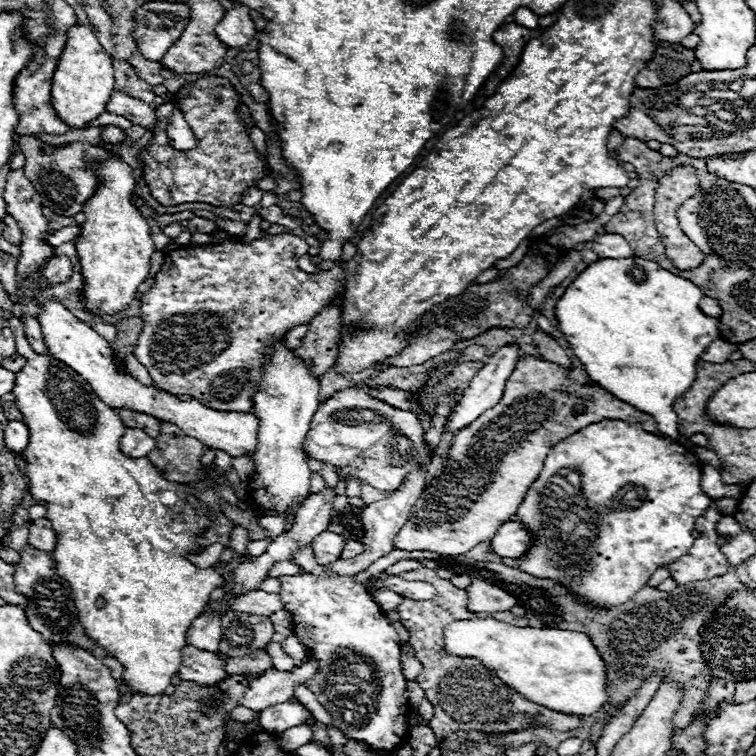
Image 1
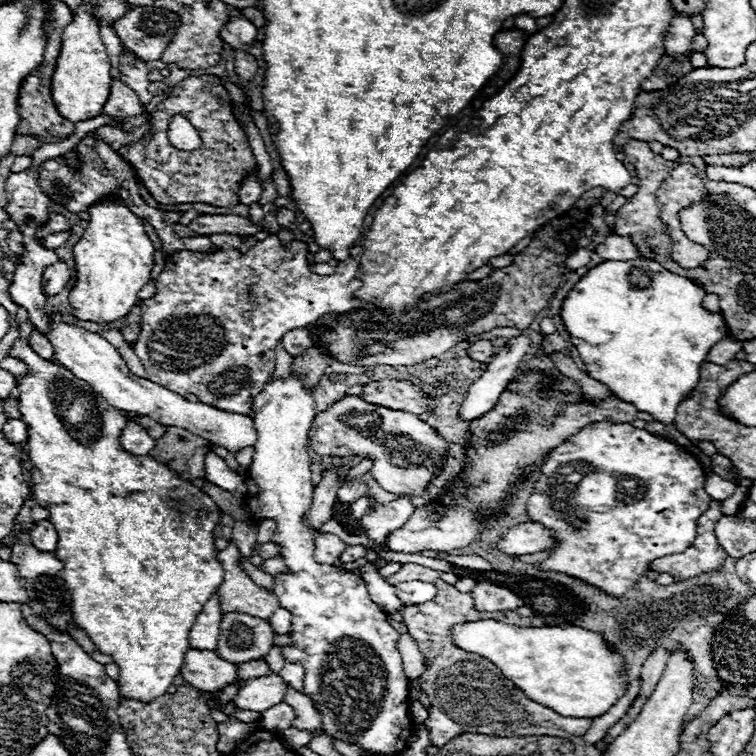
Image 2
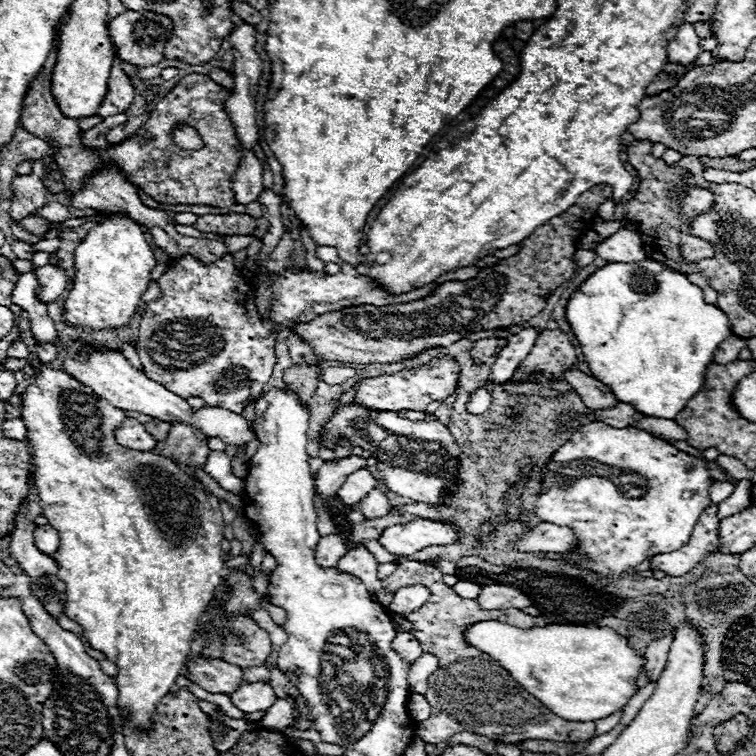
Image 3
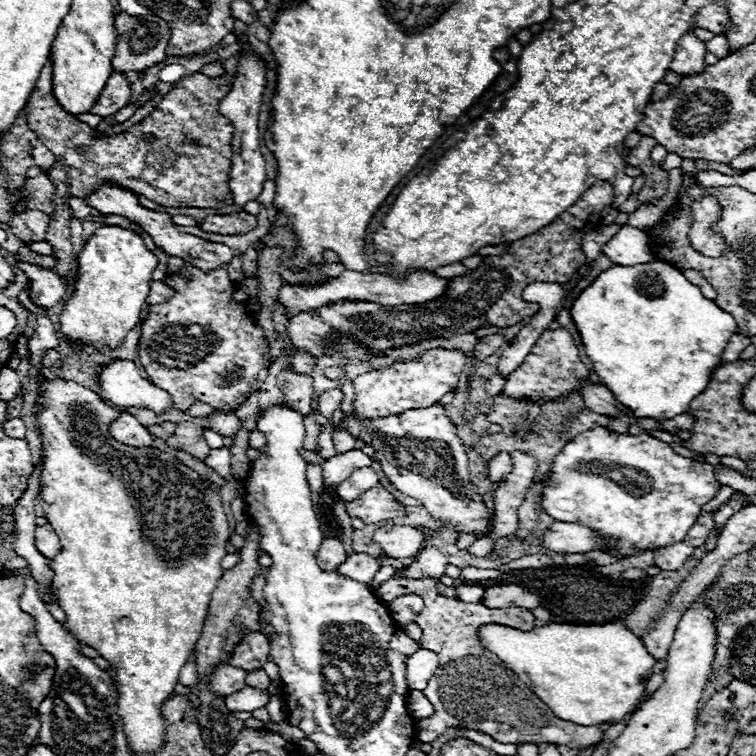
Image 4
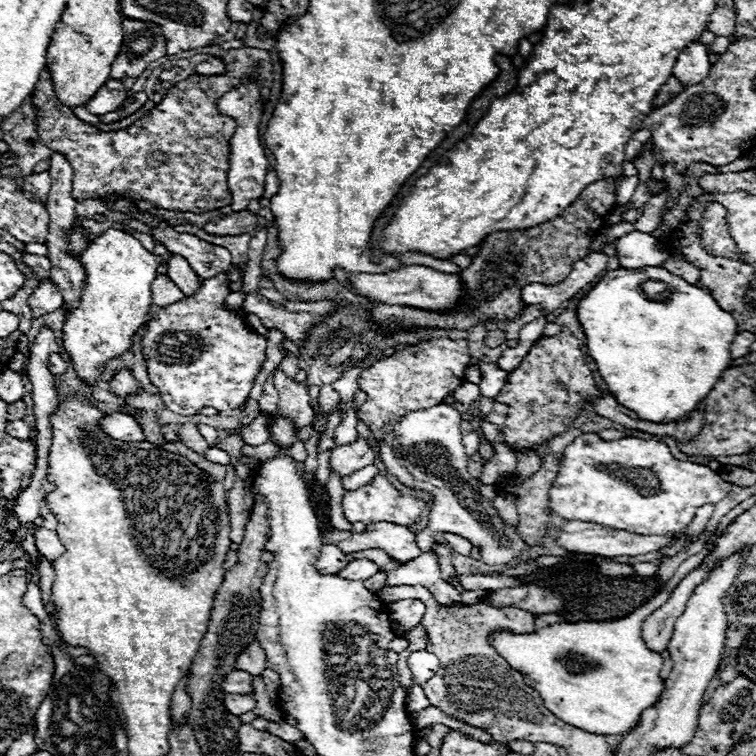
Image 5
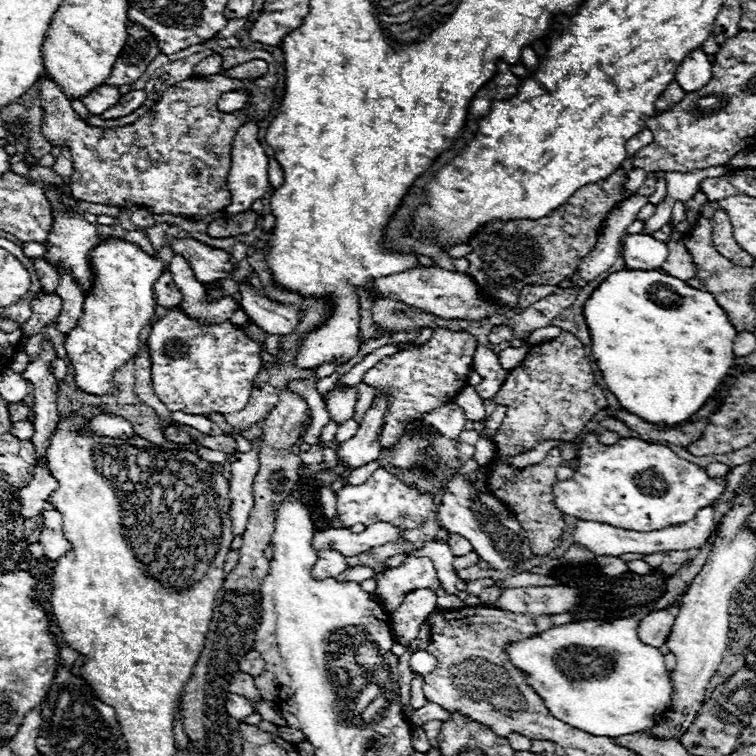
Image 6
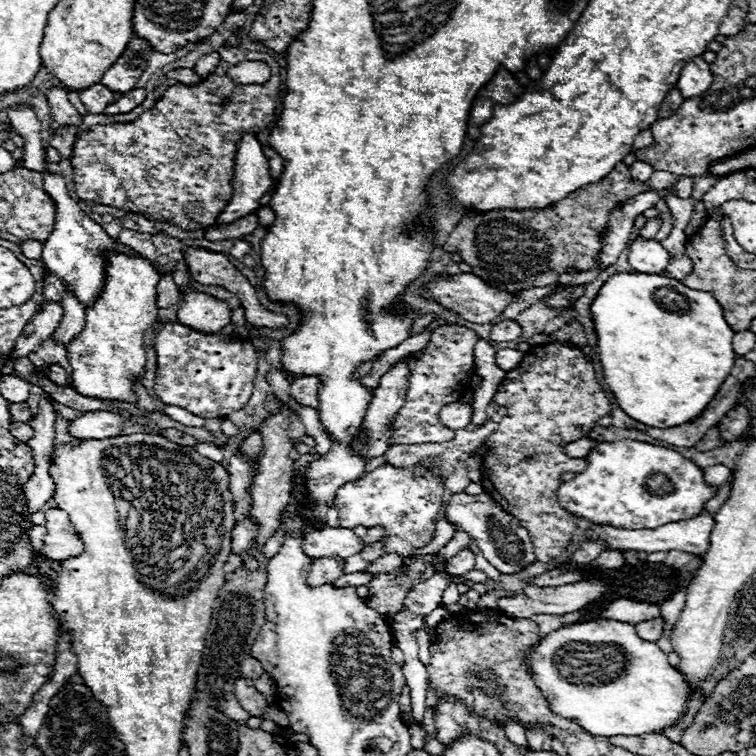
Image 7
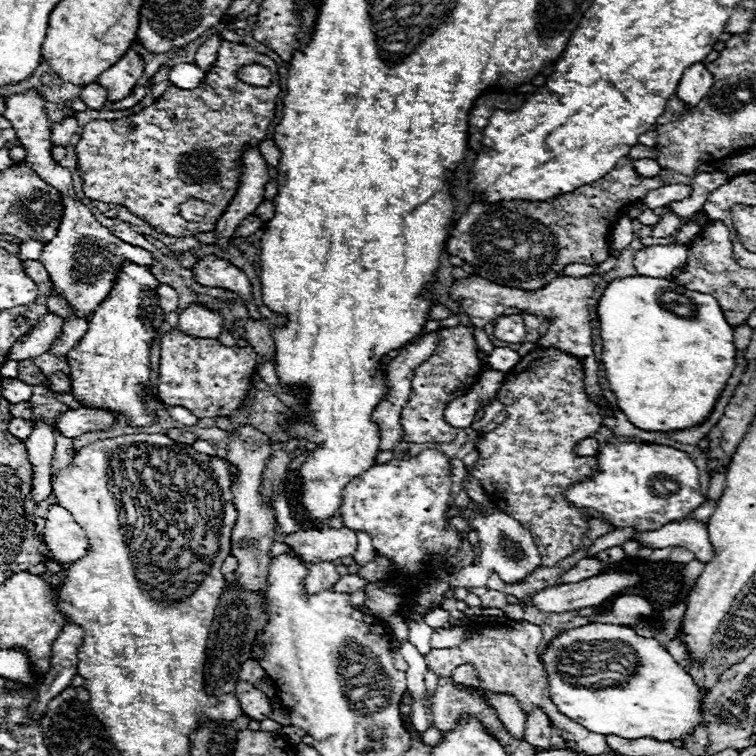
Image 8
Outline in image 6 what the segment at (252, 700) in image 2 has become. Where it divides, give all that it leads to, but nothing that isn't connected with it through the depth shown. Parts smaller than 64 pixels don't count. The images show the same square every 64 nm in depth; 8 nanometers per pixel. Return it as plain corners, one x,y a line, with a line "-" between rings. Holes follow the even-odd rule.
228,694
228,708
226,712
236,718
236,720
242,720
246,716
250,716
254,710
252,710
252,704
246,704
246,700
242,700
242,696
234,696
234,694

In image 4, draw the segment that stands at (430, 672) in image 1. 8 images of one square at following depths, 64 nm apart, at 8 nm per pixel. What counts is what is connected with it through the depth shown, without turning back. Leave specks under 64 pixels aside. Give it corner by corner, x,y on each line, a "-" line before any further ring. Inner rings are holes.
398,572
376,590
376,594
386,602
410,592
418,592
424,600
424,610
416,620
416,624
422,628
422,648
436,652
440,658
438,672
430,678
424,690
424,696
434,706
434,714
416,724
416,738
420,742
432,742
438,734
452,726
482,730
504,744
550,742
586,750
602,742
602,730
582,728
554,716
550,708
530,688
526,688
526,684
510,668
502,664
500,658
480,644
478,630
486,624
532,630
536,618
530,610
514,606
486,608
482,602
466,604
456,598
444,598
436,594
432,580
402,580

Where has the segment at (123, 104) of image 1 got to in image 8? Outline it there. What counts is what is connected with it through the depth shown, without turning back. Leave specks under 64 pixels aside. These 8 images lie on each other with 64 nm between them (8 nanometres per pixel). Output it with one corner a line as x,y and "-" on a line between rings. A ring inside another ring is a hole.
96,82
84,86
80,98
90,110
100,110
102,108
102,86
96,84

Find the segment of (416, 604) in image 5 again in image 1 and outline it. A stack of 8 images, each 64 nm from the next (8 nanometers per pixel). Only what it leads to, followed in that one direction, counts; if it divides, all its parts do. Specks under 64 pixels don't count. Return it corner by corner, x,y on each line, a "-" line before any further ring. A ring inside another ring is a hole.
380,572
376,574
376,578
380,578
380,582
390,588
392,592
404,596
404,598
410,598
410,600
430,600
436,596
436,590
432,584
428,582
408,582
408,580
402,580
394,574
386,574
386,572

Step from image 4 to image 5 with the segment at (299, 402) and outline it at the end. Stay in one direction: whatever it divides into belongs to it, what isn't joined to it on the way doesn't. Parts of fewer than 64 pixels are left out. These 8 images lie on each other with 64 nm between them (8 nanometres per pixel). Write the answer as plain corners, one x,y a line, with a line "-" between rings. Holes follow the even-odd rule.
280,370
274,374
274,386
280,394
278,408
276,408
274,416
276,418
290,418
294,428
298,428
298,432
304,426
310,426
314,420
314,410
310,406
308,386
294,382
292,378
284,376
284,372
280,372

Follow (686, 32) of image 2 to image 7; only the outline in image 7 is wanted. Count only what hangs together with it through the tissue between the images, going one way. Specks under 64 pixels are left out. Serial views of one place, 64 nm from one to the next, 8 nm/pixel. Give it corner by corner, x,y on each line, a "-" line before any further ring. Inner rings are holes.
702,58
686,64
682,76
678,78
678,90
684,100
700,96
710,88
710,84
712,84
712,72

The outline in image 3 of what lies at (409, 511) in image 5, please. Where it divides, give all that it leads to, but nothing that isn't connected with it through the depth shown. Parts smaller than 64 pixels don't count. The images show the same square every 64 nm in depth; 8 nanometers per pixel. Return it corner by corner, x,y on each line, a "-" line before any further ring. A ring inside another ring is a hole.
372,488
360,502
354,504
354,508
362,512
364,520
378,520
394,512
394,506
388,502
386,494
378,488

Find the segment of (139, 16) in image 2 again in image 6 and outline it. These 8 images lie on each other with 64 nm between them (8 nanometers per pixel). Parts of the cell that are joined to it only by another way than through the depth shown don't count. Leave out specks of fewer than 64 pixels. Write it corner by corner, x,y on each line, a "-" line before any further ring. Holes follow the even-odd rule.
130,24
126,46
122,48
122,54
114,62
112,72
104,84
110,84
110,86
134,84
156,54
160,54
156,40
146,30

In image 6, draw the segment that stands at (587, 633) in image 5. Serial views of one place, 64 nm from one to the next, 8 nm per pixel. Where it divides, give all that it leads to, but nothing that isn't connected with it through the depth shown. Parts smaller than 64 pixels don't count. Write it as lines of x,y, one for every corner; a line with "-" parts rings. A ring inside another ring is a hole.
640,618
584,620
554,626
530,640
510,644
510,658
526,672
530,686
542,696
546,708
566,724
574,724
592,736
624,736
650,730
656,718
672,706
672,674
664,666
664,654
640,642
-
576,648
594,650
612,660
612,670
604,676
580,680
576,674

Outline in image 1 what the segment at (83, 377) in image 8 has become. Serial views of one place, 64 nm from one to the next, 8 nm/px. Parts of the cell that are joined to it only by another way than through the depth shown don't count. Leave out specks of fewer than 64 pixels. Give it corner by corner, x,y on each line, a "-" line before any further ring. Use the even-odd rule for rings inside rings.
114,154
110,160
102,162
102,164
94,164
94,168
98,168
98,174
104,180
104,184
98,188
94,198
90,198
90,202
86,202
86,206
82,210
86,214
86,222
82,224
82,234
76,238
76,252
80,258
82,278
84,278
82,302
90,314
112,316
112,314
126,310
126,306
138,296
136,294
138,286
150,276
150,256
154,254
156,248
150,238
150,228
148,228
144,216
130,202
130,194
136,186
130,166
124,164
118,154

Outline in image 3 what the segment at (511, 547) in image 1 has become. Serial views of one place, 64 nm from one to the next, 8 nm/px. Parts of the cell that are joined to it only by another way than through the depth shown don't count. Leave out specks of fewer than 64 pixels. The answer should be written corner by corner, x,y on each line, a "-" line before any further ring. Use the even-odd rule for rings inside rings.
538,524
530,534
524,534
516,540
516,548
522,552
570,552
578,548
578,538
572,528
556,524

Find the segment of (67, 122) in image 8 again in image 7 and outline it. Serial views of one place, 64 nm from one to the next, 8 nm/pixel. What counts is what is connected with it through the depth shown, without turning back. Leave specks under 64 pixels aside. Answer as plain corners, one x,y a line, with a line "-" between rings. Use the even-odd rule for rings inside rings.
62,126
60,130
56,130
50,138
50,146
56,148
62,158
70,158
72,154
72,144
76,138
76,126

